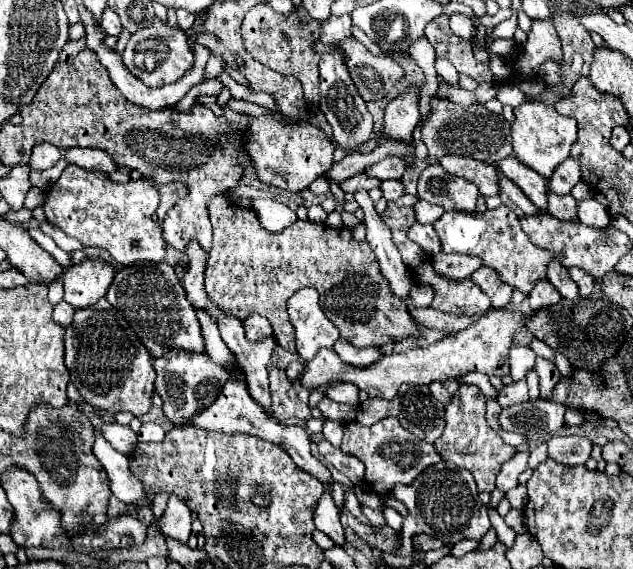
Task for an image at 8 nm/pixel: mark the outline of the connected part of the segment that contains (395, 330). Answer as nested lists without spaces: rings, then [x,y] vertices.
[[[215,196],[209,202],[209,218],[213,224],[213,248],[205,272],[205,292],[209,300],[221,312],[235,316],[241,322],[253,314],[265,316],[271,322],[273,336],[283,350],[296,352],[295,330],[289,324],[285,306],[287,300],[303,286],[317,288],[321,310],[339,328],[341,338],[351,346],[383,346],[393,338],[403,340],[407,336],[417,336],[417,328],[407,312],[407,306],[401,306],[401,302],[391,294],[387,280],[379,272],[379,264],[371,246],[367,246],[365,240],[353,240],[351,228],[331,228],[327,224],[297,220],[281,232],[267,232],[251,208],[235,206],[225,196]]]

